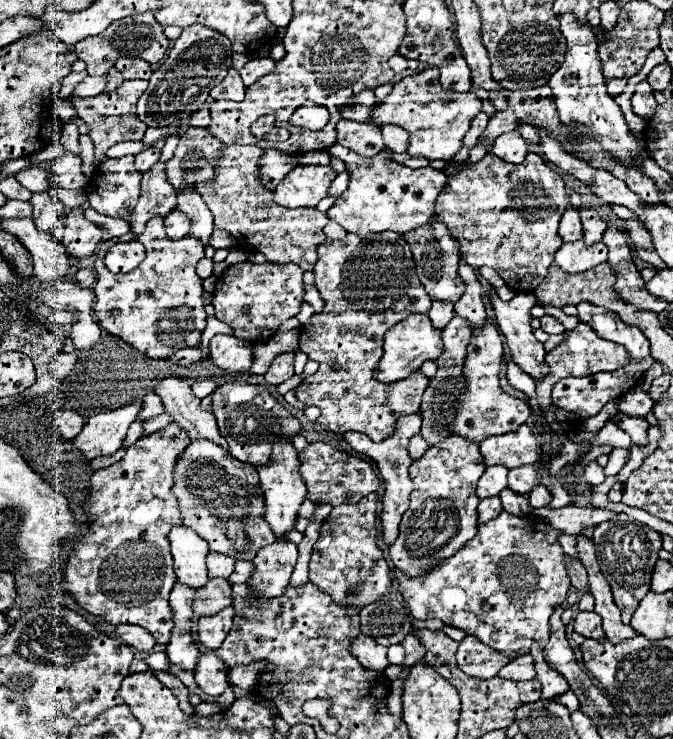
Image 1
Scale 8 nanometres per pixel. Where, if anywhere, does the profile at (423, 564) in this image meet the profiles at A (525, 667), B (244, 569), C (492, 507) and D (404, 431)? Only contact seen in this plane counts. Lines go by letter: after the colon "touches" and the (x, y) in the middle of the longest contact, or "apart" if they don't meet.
A: apart
B: apart
C: touches (477, 512)
D: touches (408, 503)

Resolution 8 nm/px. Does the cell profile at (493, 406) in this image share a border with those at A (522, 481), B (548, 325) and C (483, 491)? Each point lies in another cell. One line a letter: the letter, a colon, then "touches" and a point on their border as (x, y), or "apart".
A: apart
B: apart
C: apart

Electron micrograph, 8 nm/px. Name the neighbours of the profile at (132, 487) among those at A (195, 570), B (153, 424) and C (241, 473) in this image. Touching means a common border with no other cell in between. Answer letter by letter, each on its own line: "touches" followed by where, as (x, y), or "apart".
A: touches (170, 551)
B: touches (158, 430)
C: touches (173, 483)

